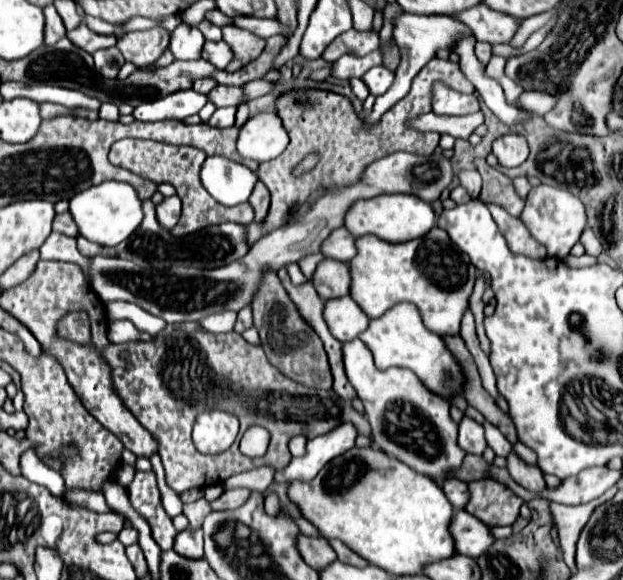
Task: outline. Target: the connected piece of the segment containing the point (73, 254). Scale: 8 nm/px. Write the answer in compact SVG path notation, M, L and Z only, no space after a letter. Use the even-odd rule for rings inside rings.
M52 232L46 242L40 246L40 258L42 260L62 260L62 262L76 262L84 273L88 282L91 281L90 258L82 256L76 248L76 238L70 238L60 232Z

